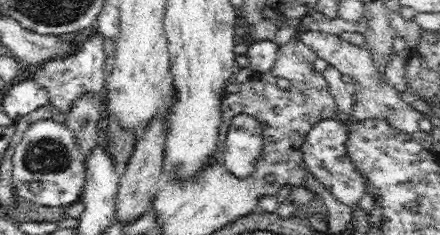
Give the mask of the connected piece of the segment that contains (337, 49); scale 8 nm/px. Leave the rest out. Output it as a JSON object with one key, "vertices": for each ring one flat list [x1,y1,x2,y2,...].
{"vertices":[[306,31,300,34,300,40,315,52,317,58,327,61,329,65,338,69,342,75,352,77,353,83,352,86,349,86,349,89,352,92,355,105,353,111,349,114,349,120,382,118,402,134,412,135,414,132,419,131,419,122,424,114,403,101,398,90,386,83,387,81,380,83,378,69,376,69,374,59,372,59,371,52,367,48,359,48,348,41,345,42,338,35,328,35,324,32]]}

